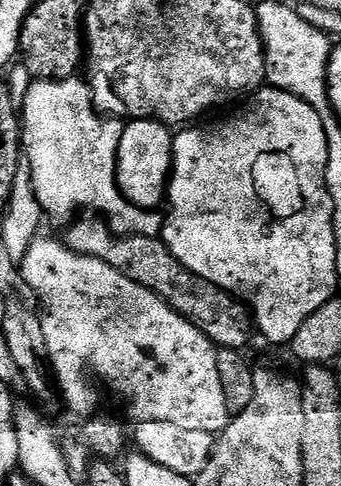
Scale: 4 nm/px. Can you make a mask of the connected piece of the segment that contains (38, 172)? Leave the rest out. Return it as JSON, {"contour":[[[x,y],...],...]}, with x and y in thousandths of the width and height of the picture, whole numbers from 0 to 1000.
{"contour":[[[229,156],[202,158],[191,167],[103,163],[88,169],[94,175],[82,179],[79,193],[62,200],[62,298],[73,309],[73,325],[94,344],[94,377],[123,436],[141,449],[208,451],[235,434],[276,434],[282,440],[311,442],[328,457],[352,455],[372,469],[364,473],[393,475],[422,488],[466,488],[478,475],[481,440],[408,430],[370,412],[349,389],[343,333],[361,257],[346,247],[317,245],[284,230],[264,173],[252,165],[232,165]]]}

